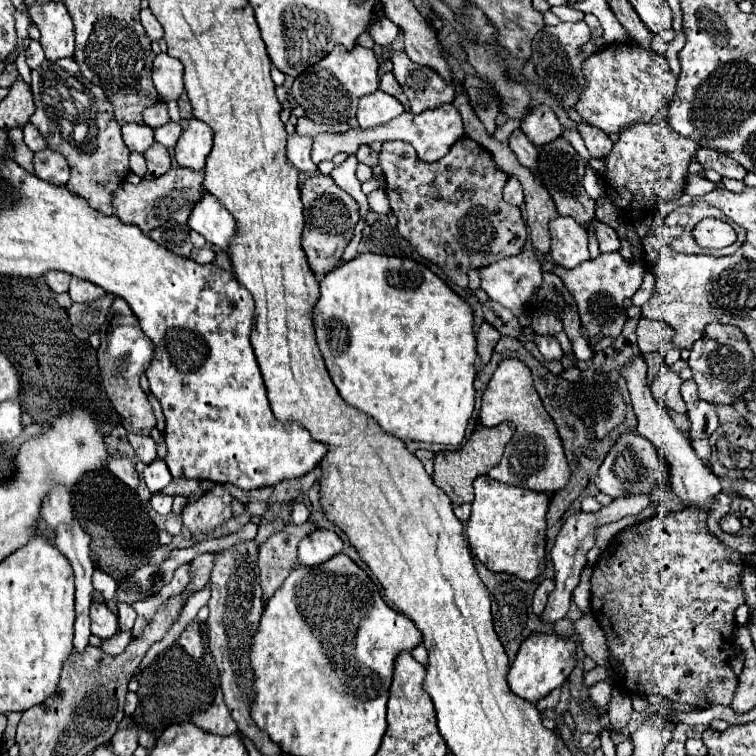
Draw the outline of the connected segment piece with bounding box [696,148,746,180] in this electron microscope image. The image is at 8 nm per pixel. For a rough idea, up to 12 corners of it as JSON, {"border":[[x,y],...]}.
{"border":[[700,148],[696,160],[722,178],[742,180],[746,170],[724,152]]}

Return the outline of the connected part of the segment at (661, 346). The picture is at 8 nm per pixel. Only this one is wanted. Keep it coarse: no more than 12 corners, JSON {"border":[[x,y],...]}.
{"border":[[640,318],[638,348],[668,350],[674,330],[660,320]]}

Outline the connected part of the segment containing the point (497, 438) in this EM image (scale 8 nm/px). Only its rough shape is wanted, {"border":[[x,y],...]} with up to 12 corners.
{"border":[[510,424],[478,428],[434,458],[434,484],[454,504],[474,500],[510,442]]}

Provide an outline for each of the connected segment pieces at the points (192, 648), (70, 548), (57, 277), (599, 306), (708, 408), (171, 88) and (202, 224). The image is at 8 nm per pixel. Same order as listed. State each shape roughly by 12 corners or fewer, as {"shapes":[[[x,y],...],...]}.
{"shapes":[[[192,622],[178,644],[200,664],[202,637],[199,622]],[[74,520],[60,526],[56,548],[76,574],[74,650],[90,638],[92,548],[90,536]],[[48,272],[46,284],[56,292],[68,292],[70,274]],[[620,252],[554,268],[590,336],[618,336],[646,274]],[[694,380],[682,384],[692,424],[690,440],[718,428],[716,406],[698,398]],[[160,52],[152,82],[162,102],[184,92],[182,62]],[[206,194],[188,226],[228,252],[238,228],[234,216]]]}

